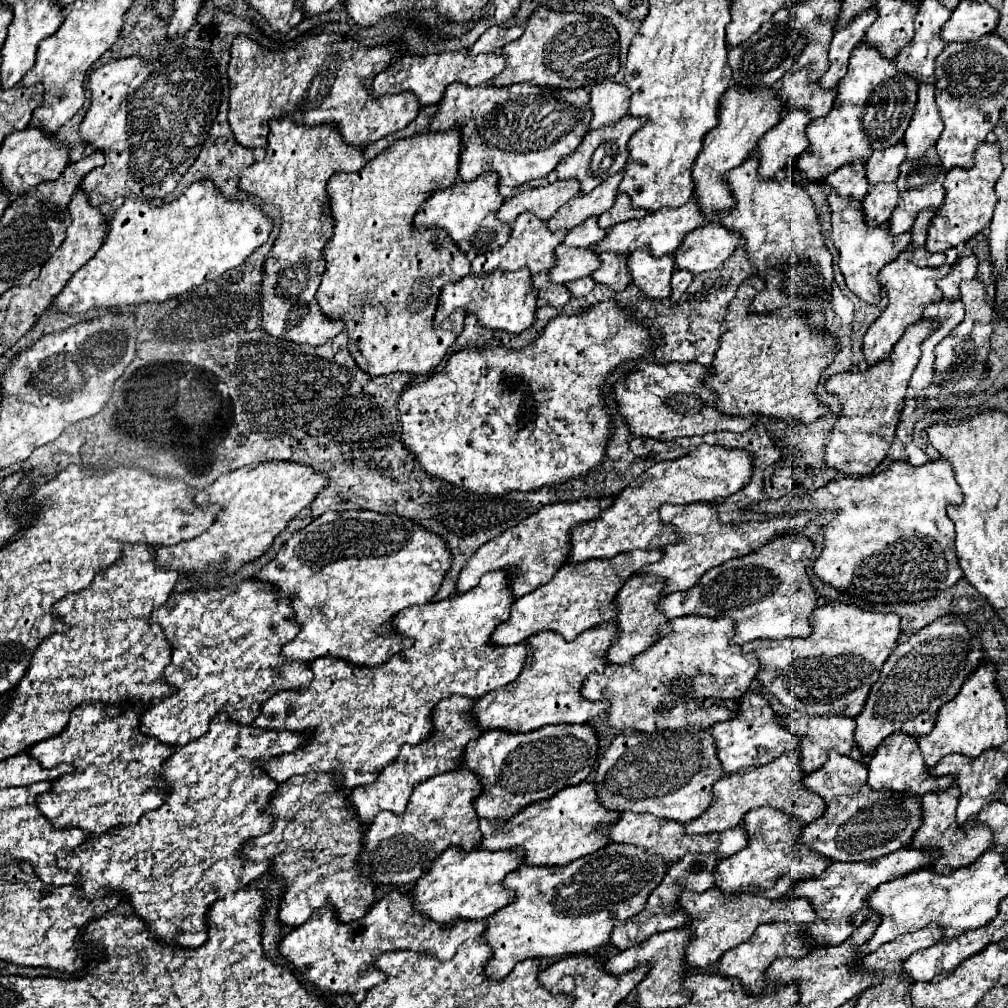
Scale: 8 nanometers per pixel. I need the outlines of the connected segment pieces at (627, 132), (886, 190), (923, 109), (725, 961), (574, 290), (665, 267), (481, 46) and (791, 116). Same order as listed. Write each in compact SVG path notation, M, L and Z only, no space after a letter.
M624 116L622 120L618 120L616 124L612 124L608 128L600 128L592 134L586 134L582 144L576 148L576 152L572 156L568 156L566 160L562 160L562 164L554 170L556 180L576 178L582 186L580 194L584 196L584 192L590 192L592 188L596 188L596 184L600 184L600 180L606 180L608 176L612 176L612 172L620 172L620 168L624 168L626 158L628 158L626 144L628 144L630 136L640 128L640 124L644 124L644 120Z
M896 184L872 186L868 196L862 200L864 222L868 226L882 226L892 216L896 202L898 202Z
M920 84L916 112L912 114L910 126L904 134L906 160L920 160L932 148L942 132L942 120L934 102L934 86Z
M782 922L758 926L758 930L750 938L750 942L742 942L740 946L732 948L730 952L726 952L720 958L718 974L724 978L736 978L746 994L760 994L764 990L764 982L762 982L764 970L768 968L768 964L772 964L772 960L782 958L782 956L802 958L806 954L806 948L800 946L800 938L798 938L802 928L804 926L800 926L800 924L782 924Z
M588 276L588 278L580 278L580 280L576 280L576 282L570 282L570 284L566 284L566 288L568 288L568 292L574 296L574 298L580 298L580 296L586 296L592 288L594 288L596 284L594 284L594 280Z
M646 248L632 252L626 260L630 280L648 300L670 296L670 276L674 272L672 256L654 258Z
M516 24L516 26L510 26L510 28L490 26L490 28L476 40L476 44L470 48L470 54L478 56L478 54L488 54L488 52L498 52L504 44L516 40L522 32L524 32L524 24Z
M794 108L760 138L756 152L760 162L758 176L762 180L772 180L790 158L800 156L808 148L808 138L804 134L808 122L808 114L802 108Z

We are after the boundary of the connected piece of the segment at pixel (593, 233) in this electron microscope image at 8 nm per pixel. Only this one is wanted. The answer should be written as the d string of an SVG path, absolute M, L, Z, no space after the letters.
M588 218L586 222L582 222L576 228L568 230L568 234L566 234L562 244L570 246L570 248L588 248L588 246L600 242L606 236L606 230L598 228L596 220L598 218Z

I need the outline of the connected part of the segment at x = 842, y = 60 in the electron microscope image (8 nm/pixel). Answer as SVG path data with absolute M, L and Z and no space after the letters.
M868 10L868 12L862 12L848 28L840 30L840 32L834 32L832 36L832 42L828 46L828 72L818 80L820 88L824 90L830 90L838 84L838 80L846 74L846 68L848 68L848 58L852 54L852 50L860 44L864 32L868 30L868 26L872 26L872 22L876 20L876 10Z

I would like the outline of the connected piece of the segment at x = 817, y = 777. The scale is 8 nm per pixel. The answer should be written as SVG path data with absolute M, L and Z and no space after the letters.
M832 752L828 762L802 778L802 786L826 802L826 812L806 824L800 842L832 862L866 862L904 848L920 826L920 798L892 790L872 790L866 784L866 764Z

